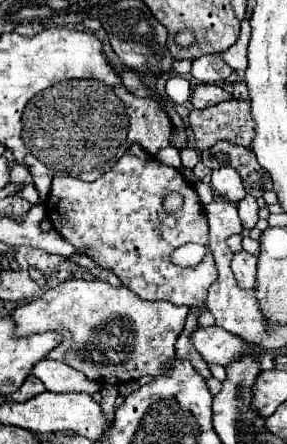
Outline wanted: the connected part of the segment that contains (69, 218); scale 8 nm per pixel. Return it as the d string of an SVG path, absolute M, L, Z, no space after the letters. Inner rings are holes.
M132 145L116 167L94 183L76 177L56 177L46 199L46 215L66 241L86 249L86 255L98 265L112 269L140 297L196 307L206 301L208 287L216 281L218 273L210 251L196 267L182 269L170 261L172 249L184 243L208 245L208 221L200 209L194 185L178 169L162 165L140 145ZM172 191L184 195L184 207L176 213L166 213L162 199Z

